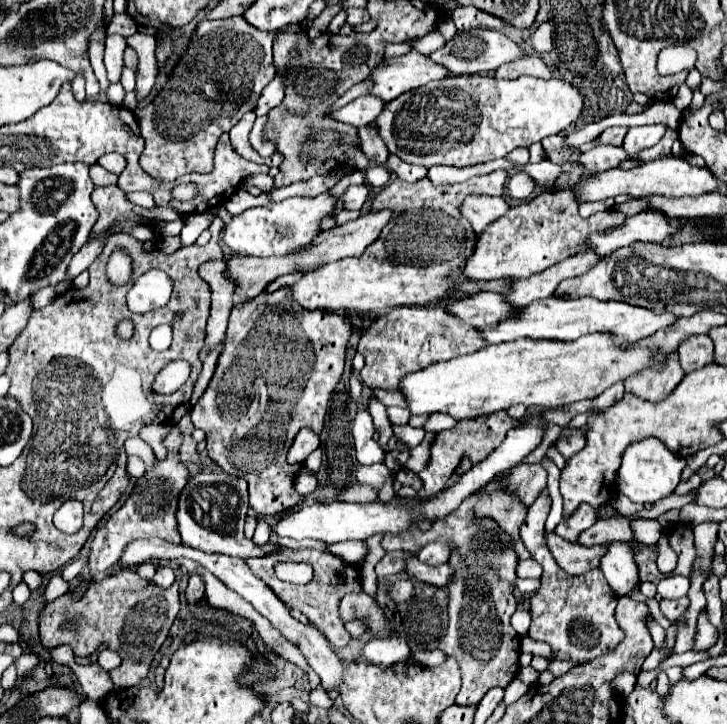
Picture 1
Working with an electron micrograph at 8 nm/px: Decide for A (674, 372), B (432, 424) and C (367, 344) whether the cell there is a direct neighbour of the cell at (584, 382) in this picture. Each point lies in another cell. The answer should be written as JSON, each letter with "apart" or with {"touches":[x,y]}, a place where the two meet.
{"A":{"touches":[648,369]},"B":{"touches":[445,414]},"C":{"touches":[437,361]}}

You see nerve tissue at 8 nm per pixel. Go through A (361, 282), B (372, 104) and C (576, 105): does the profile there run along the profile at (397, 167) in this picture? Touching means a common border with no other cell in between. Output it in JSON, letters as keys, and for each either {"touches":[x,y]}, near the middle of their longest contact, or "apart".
{"A":{"touches":[407,181]},"B":"apart","C":{"touches":[407,161]}}

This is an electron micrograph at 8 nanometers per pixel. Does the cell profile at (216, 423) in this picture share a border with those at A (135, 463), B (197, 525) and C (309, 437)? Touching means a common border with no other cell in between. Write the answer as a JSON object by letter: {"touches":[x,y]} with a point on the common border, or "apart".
{"A":"apart","B":{"touches":[246,483]},"C":{"touches":[292,444]}}

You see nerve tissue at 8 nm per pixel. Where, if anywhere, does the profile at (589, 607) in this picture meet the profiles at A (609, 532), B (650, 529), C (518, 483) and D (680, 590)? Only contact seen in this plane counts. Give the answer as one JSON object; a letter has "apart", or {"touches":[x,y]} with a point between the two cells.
{"A":"apart","B":"apart","C":{"touches":[537,497]},"D":"apart"}

